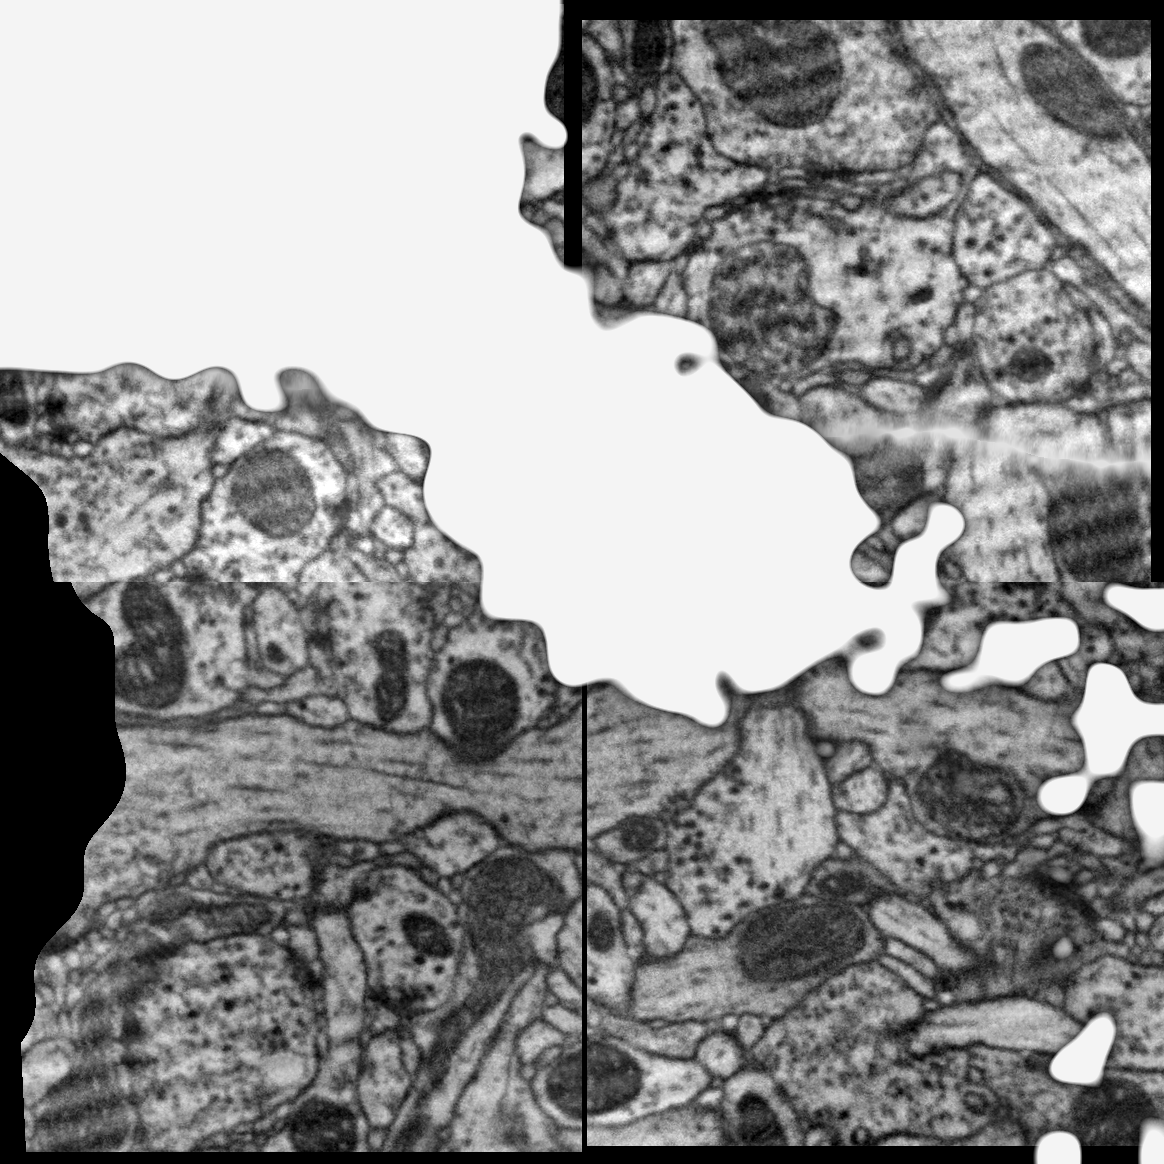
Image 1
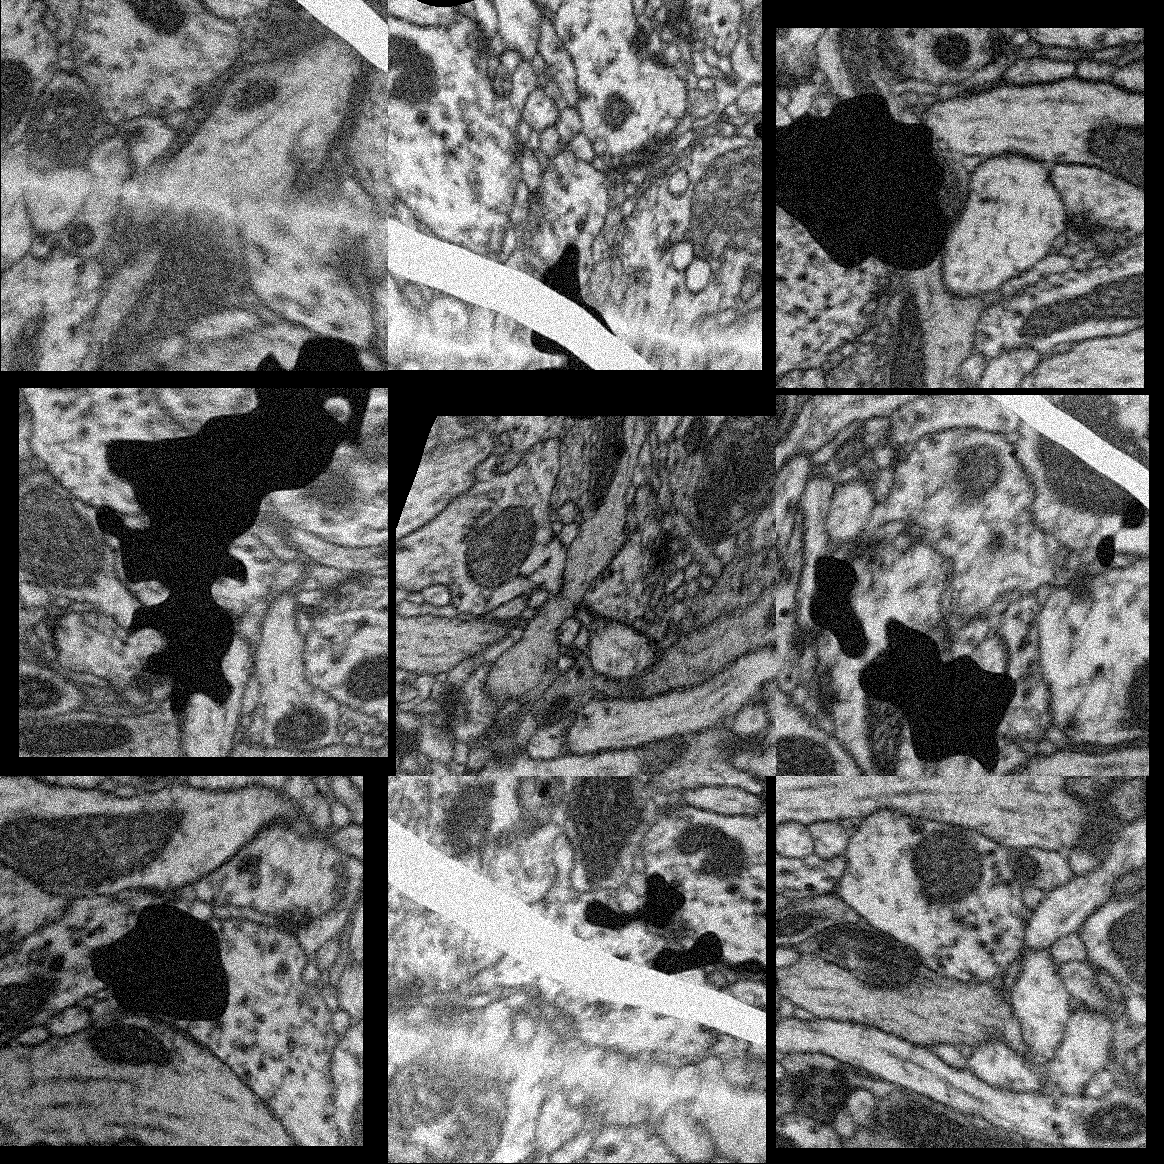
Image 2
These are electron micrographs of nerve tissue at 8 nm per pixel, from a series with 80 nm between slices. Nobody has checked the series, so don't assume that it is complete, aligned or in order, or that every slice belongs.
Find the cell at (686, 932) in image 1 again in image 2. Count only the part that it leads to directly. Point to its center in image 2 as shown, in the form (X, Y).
(1039, 1003)

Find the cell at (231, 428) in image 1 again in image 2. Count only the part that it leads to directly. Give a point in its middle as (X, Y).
(969, 408)

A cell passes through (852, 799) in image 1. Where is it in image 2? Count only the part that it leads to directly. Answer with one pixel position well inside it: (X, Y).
(790, 841)

